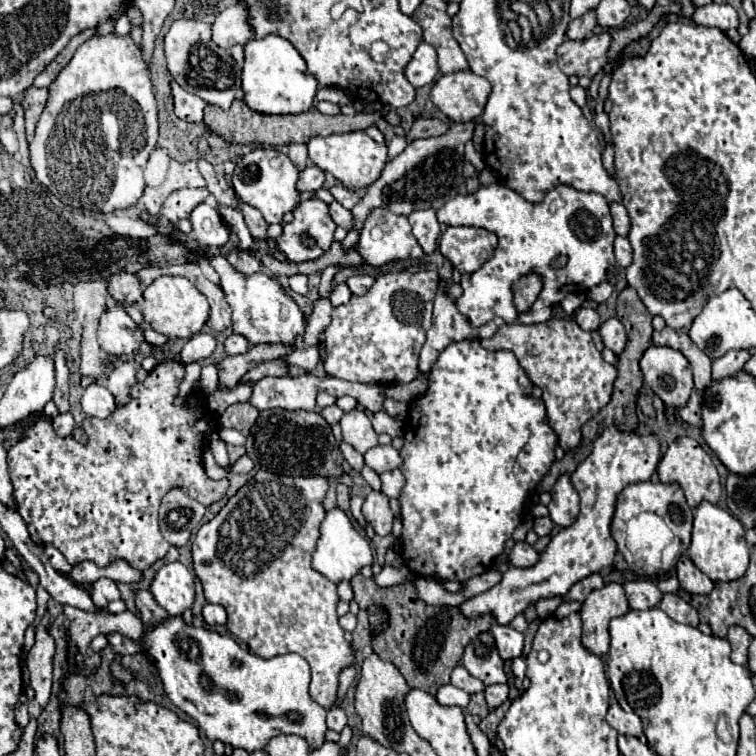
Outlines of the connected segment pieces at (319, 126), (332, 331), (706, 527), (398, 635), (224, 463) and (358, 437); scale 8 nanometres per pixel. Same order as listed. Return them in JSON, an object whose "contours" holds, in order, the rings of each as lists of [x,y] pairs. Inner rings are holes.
{"contours":[[[[234,100],[230,110],[222,110],[218,106],[206,106],[204,110],[204,124],[220,134],[224,140],[228,142],[236,142],[236,144],[260,144],[260,146],[280,146],[280,144],[292,144],[292,142],[306,142],[310,136],[328,136],[328,134],[342,134],[342,132],[354,132],[354,130],[366,130],[370,126],[376,126],[376,122],[384,118],[390,126],[398,126],[400,124],[400,116],[396,114],[396,110],[390,112],[358,112],[356,116],[344,116],[344,114],[336,114],[336,116],[326,116],[320,114],[316,108],[310,108],[308,112],[302,114],[288,114],[288,116],[270,116],[270,114],[260,114],[254,112],[246,106],[244,100]]],[[[388,272],[376,278],[374,286],[364,296],[352,296],[348,304],[334,308],[332,322],[326,328],[326,358],[324,368],[330,376],[362,382],[362,384],[398,384],[412,382],[418,376],[418,354],[426,342],[426,332],[432,326],[432,304],[438,290],[438,272]]],[[[700,502],[694,512],[692,544],[688,548],[688,558],[714,582],[730,582],[744,576],[748,568],[748,546],[744,540],[744,526],[730,512],[716,504]]],[[[362,574],[352,578],[354,600],[362,610],[370,606],[378,606],[386,612],[384,628],[378,634],[372,634],[372,650],[388,660],[402,672],[410,688],[422,690],[430,696],[436,696],[438,688],[450,682],[452,670],[462,660],[462,650],[484,630],[490,630],[492,618],[482,616],[476,620],[466,620],[460,616],[458,608],[446,606],[426,606],[416,598],[414,584],[402,584],[392,588],[380,588],[372,578],[364,578]]],[[[221,439],[213,441],[209,444],[209,449],[212,452],[217,464],[227,469],[229,467],[229,457],[226,449],[226,444]]],[[[350,410],[340,420],[344,440],[352,444],[360,454],[366,454],[370,448],[378,446],[378,434],[372,428],[370,418],[362,410]]]]}

